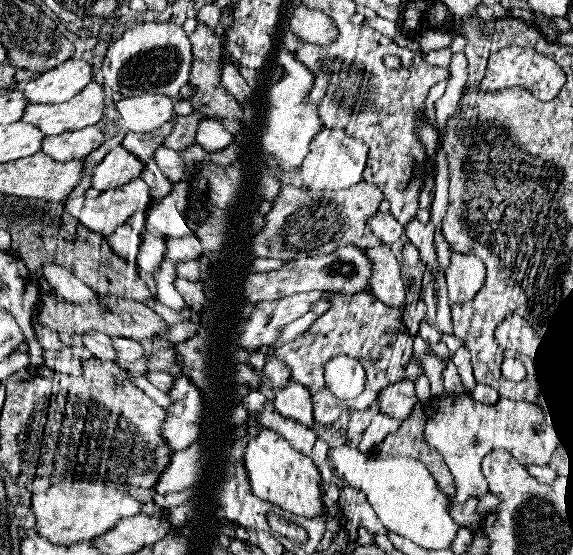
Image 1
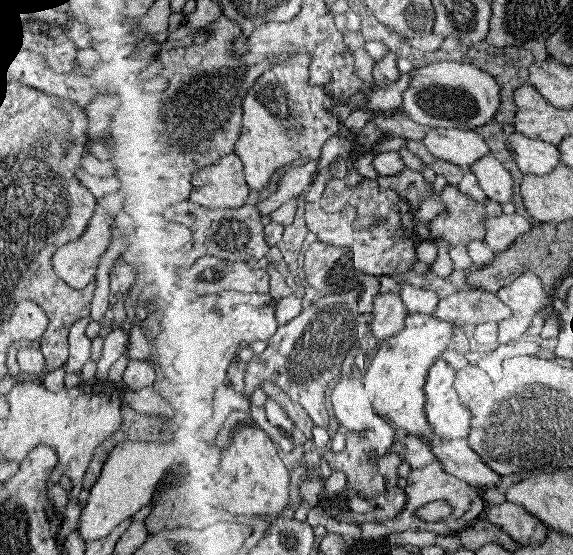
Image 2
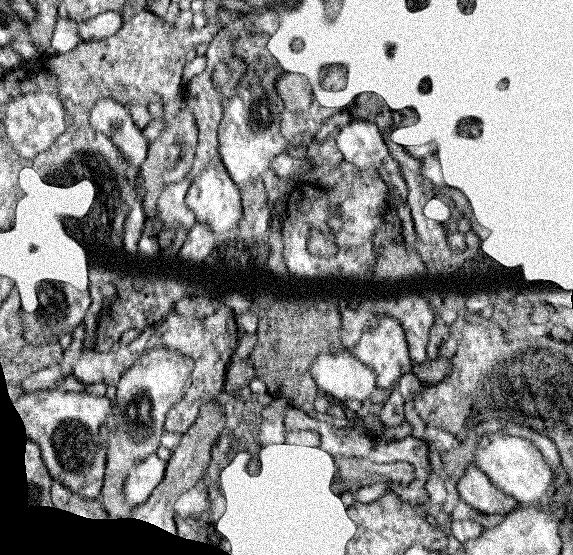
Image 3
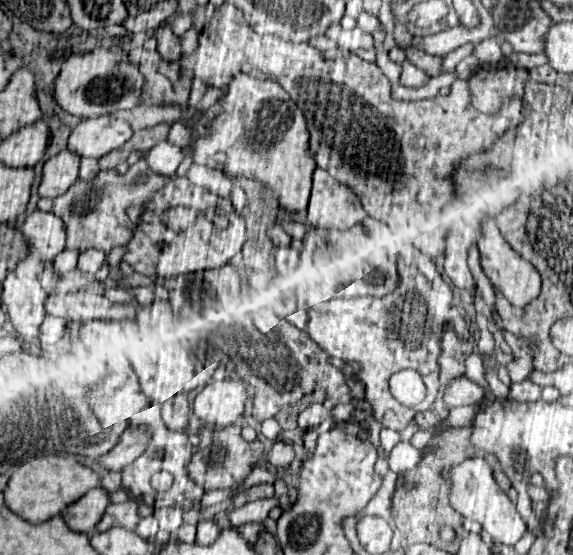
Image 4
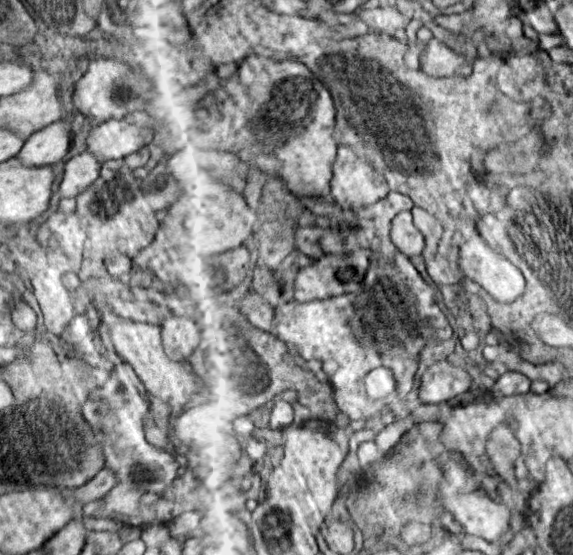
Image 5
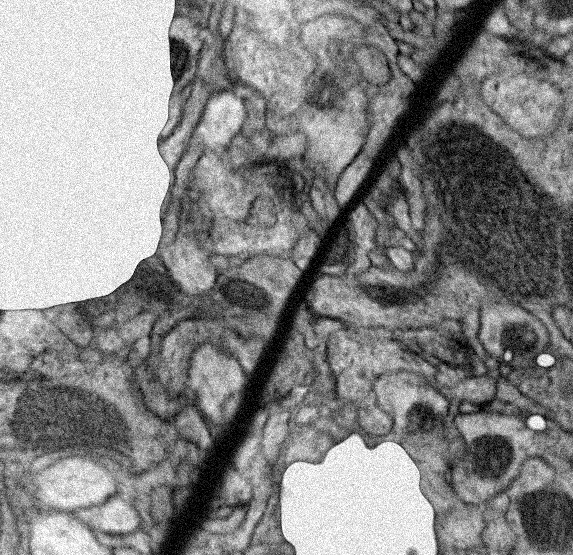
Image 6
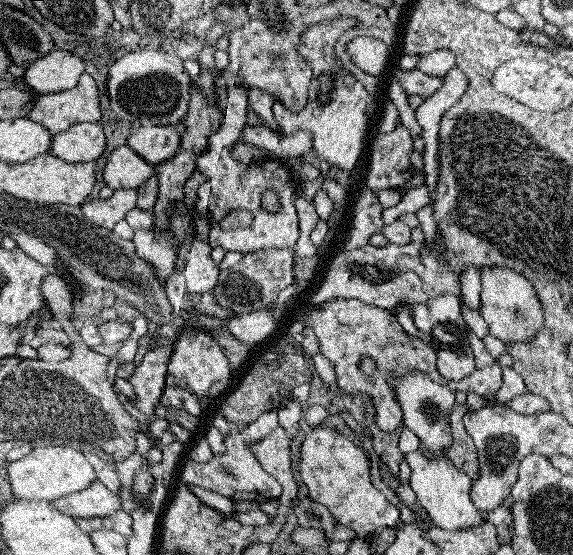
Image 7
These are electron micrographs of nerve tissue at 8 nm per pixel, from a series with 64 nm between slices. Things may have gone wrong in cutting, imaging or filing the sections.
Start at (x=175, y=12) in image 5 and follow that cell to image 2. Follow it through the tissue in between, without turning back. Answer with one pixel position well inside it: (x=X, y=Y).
(x=385, y=71)

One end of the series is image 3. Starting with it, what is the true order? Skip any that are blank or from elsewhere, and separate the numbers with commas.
3, 6, 7, 1, 2, 4, 5

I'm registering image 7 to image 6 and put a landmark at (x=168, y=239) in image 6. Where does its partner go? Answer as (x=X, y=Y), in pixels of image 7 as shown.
(x=173, y=251)

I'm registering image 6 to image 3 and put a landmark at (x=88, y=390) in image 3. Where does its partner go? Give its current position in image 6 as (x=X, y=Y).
(x=477, y=410)

